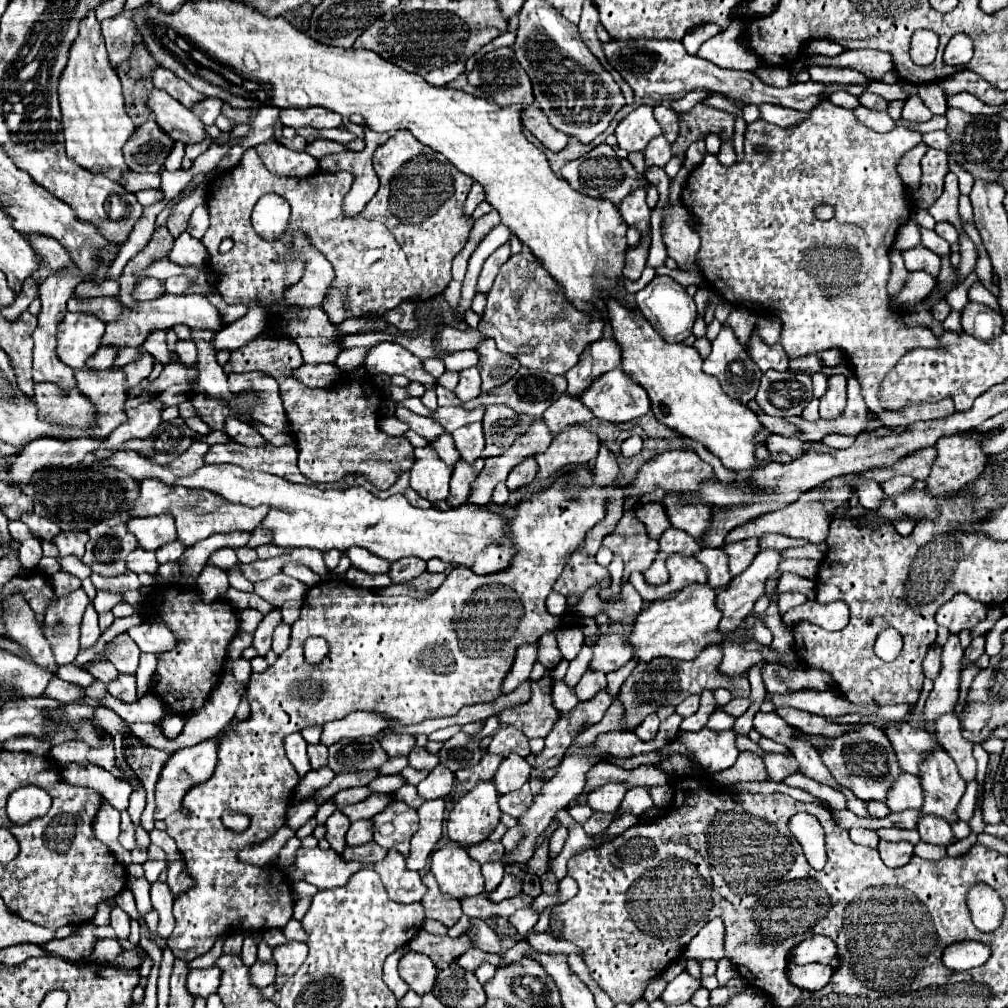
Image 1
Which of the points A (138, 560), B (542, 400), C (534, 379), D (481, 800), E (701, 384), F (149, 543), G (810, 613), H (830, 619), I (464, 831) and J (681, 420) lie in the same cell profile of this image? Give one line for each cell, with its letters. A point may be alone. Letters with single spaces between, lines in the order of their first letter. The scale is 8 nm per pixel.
A
B C
D I
E J
F
G H

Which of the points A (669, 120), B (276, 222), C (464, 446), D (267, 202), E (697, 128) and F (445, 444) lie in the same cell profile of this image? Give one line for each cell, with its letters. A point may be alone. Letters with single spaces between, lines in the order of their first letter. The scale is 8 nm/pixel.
A
B D
C
E
F

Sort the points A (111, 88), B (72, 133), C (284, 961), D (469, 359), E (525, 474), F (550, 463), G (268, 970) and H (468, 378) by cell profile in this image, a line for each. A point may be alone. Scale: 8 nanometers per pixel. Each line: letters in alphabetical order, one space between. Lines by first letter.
A B
C
D
E
F
G
H

